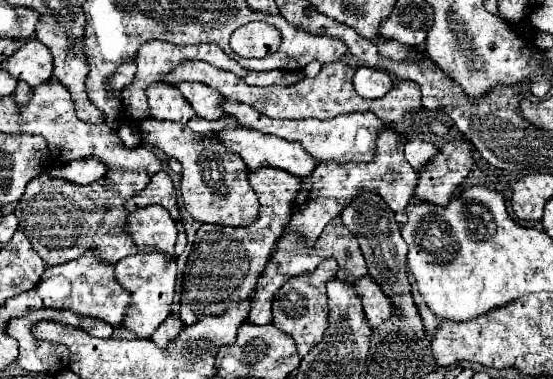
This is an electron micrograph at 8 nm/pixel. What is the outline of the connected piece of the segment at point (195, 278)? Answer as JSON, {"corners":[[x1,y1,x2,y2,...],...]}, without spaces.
{"corners":[[261,167,249,173,249,183,259,197,259,217,253,225,241,229,229,229,219,225,201,225,189,253,183,273,181,293,181,321,193,325,205,315,223,315,231,305,239,305,249,299,255,289,257,277,263,273,267,259,275,247,279,233,291,219,291,201,299,193,301,179,273,167]]}

